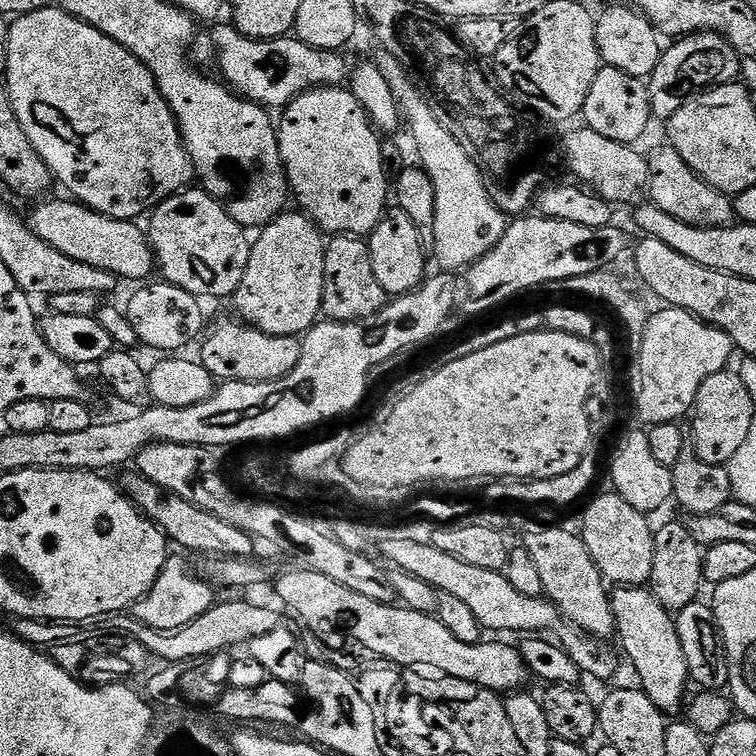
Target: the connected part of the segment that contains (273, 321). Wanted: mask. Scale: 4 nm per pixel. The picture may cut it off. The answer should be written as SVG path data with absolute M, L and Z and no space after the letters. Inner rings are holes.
M302 212L281 213L257 233L251 243L250 259L239 288L232 295L235 310L249 327L262 329L266 334L278 337L299 337L308 332L323 313L322 294L325 288L325 237L320 229Z

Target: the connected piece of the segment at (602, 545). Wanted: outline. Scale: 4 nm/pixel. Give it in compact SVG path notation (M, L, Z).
M612 490L589 502L584 512L582 539L609 585L644 586L651 581L654 570L654 528L648 525L648 520L645 513L634 510L630 502Z

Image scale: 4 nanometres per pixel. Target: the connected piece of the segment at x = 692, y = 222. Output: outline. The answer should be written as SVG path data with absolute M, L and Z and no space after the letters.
M664 142L661 148L647 153L648 187L651 203L658 206L666 214L678 218L678 222L686 222L690 226L699 228L730 228L736 220L736 211L732 209L733 197L725 196L714 186L707 184L686 162L682 162L682 154L674 150L672 145Z

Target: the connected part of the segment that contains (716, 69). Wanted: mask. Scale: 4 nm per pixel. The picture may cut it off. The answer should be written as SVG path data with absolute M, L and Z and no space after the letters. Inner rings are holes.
M697 32L694 36L686 36L669 44L672 45L669 48L667 45L661 51L658 66L647 81L648 93L652 99L652 114L660 122L667 122L671 116L678 114L678 110L682 110L682 106L686 106L686 102L690 102L695 96L700 96L719 84L731 84L741 75L741 56L724 36L716 32Z

